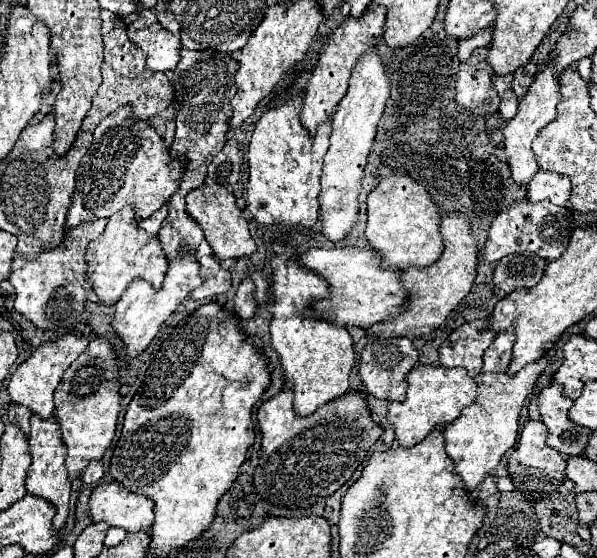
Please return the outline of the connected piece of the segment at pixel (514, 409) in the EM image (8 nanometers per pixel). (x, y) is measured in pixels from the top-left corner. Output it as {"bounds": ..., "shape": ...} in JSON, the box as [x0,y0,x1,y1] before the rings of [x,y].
{"bounds":[444,328,556,492],"shape":[[[508,328],[506,332],[498,334],[494,342],[484,352],[484,366],[482,372],[476,376],[478,384],[478,398],[472,406],[464,408],[464,412],[446,426],[444,438],[446,438],[446,452],[456,464],[456,472],[464,480],[466,488],[472,492],[486,476],[488,472],[502,460],[506,450],[510,450],[516,444],[518,436],[518,418],[526,404],[528,394],[534,390],[540,374],[556,360],[552,352],[544,352],[544,356],[532,364],[526,364],[520,372],[514,376],[506,374],[506,368],[512,360],[512,346],[516,342],[514,328]]]}

